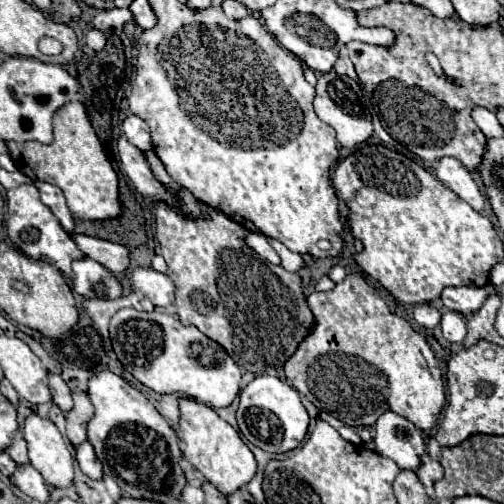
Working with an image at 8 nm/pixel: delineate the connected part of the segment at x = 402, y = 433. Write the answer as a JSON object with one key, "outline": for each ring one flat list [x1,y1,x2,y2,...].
{"outline":[[385,411,375,423,375,451,397,463,399,469,417,471,421,455,425,453,425,441,421,431,405,417]]}

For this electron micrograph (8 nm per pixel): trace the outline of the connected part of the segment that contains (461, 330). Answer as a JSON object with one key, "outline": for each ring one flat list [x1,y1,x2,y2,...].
{"outline":[[445,311,443,319,441,319,441,333,447,341,453,343,463,343,465,335,467,335,467,325,465,319,459,313,453,311]]}

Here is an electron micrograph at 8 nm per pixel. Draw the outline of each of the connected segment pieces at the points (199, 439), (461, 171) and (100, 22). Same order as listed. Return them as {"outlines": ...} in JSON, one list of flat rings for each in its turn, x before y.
{"outlines":[[[179,399,179,429,183,433,183,457,203,473,203,477,217,487,223,495,229,495,243,485,247,485,255,471,257,471,257,461,249,447,239,439,239,433,223,421,209,405,197,403,195,399]],[[455,157,439,159,435,163,435,175,443,185,447,185,453,193,457,193,463,201,467,201,475,211,483,211,485,197,479,185,475,183,473,175,461,161,457,161]],[[107,9,107,11,97,11,91,23,95,29,107,31,107,29,119,29,131,19,133,15,129,9]]]}

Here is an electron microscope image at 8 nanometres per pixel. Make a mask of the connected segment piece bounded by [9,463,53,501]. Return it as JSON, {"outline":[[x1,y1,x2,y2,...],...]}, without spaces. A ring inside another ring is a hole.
{"outline":[[29,463,25,465,17,465,15,473,9,477,11,483,21,489,25,495,29,495,31,499,37,501,49,501,49,493,51,493,51,485,41,477,39,471,35,471]]}

